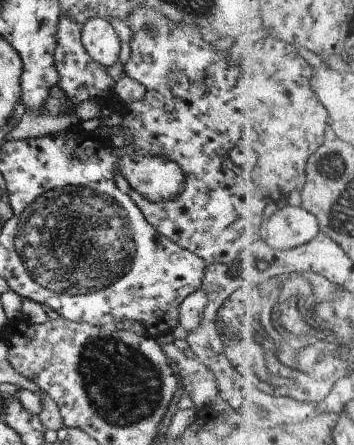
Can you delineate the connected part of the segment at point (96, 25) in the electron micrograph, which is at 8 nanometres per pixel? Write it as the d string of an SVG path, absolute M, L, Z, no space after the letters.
M95 16L87 20L80 30L81 44L91 60L104 68L117 62L120 40L107 20Z

